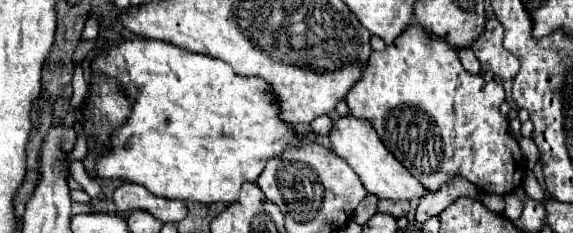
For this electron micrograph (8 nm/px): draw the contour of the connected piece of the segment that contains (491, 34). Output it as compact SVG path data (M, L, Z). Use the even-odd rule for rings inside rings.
M496 18L486 22L480 38L472 42L472 50L480 60L482 74L492 74L502 82L512 80L518 74L520 62L516 56L502 48L502 24Z

